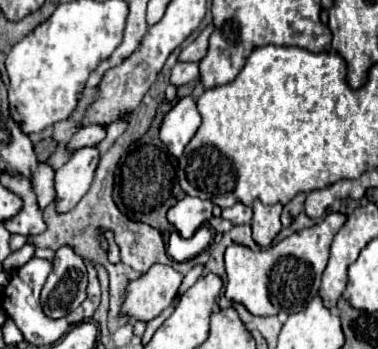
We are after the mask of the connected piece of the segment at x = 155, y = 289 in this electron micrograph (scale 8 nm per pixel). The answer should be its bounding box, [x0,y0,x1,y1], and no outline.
[123,266,183,320]

